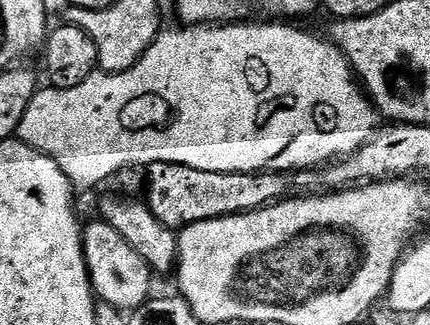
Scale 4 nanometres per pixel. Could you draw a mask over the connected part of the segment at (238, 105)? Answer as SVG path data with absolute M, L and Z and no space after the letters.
M222 22L219 24L199 24L196 26L176 26L168 32L162 31L155 42L139 58L135 66L122 72L92 72L79 86L70 88L42 87L31 98L31 106L23 113L23 122L19 122L16 139L31 146L37 152L49 156L67 174L74 189L93 188L104 182L108 176L121 172L124 168L133 168L136 164L182 164L195 166L195 170L212 172L260 172L274 167L281 156L280 171L296 172L299 168L315 168L326 162L332 162L343 156L350 156L359 150L379 131L379 113L372 100L363 91L349 59L342 54L337 45L328 38L320 40L309 32L300 32L289 24L241 24L242 22Z

